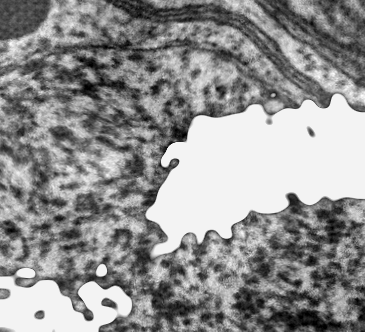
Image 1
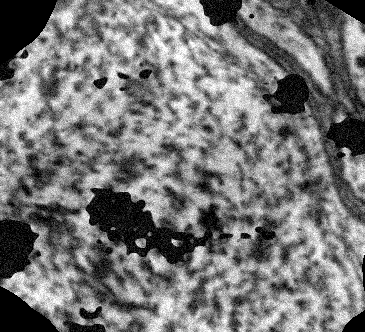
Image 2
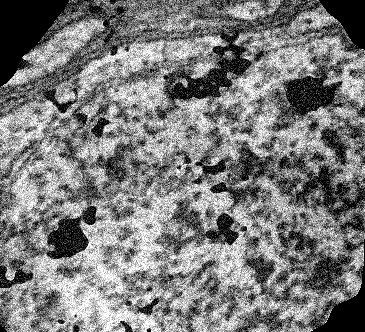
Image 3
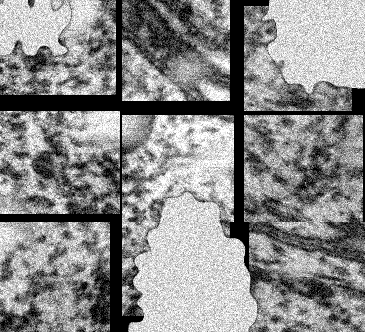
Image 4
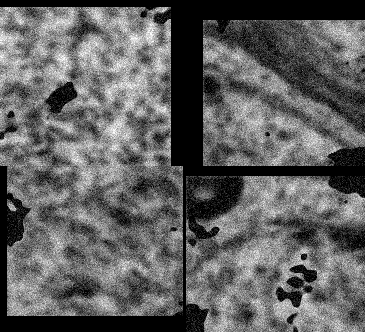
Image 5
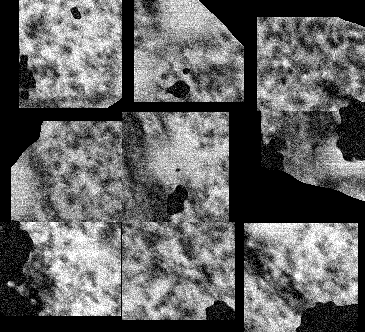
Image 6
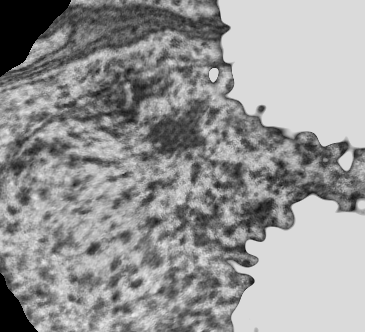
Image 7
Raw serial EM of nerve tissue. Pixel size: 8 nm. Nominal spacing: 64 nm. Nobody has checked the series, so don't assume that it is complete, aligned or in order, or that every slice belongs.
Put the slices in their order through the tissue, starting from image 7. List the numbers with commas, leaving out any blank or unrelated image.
7, 6, 5, 4, 3, 2, 1

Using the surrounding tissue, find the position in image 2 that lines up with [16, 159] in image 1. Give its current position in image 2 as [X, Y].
[44, 90]

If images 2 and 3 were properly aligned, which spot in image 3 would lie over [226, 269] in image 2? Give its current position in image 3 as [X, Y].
[294, 150]

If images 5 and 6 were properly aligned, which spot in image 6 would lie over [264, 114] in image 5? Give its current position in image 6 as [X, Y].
[206, 191]

